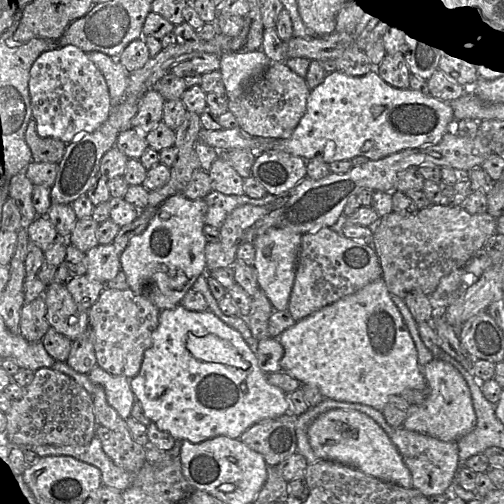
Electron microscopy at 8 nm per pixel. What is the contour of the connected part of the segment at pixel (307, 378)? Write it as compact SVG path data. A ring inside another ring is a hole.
M382 277L297 321L279 336L279 340L284 347L282 370L303 384L315 386L325 398L382 410L392 396L427 387L414 341Z

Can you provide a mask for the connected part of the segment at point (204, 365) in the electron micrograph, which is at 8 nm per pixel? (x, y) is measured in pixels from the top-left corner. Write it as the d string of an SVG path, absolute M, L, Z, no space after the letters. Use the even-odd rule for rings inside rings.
M178 305L173 309L164 309L160 312L158 325L152 334L151 345L144 353L140 371L135 377L129 379L129 384L145 415L157 425L160 431L170 434L176 441L188 440L192 443L200 443L217 436L239 438L244 431L261 420L291 413L286 393L270 383L267 374L259 367L258 355L251 350L239 331L224 323L212 311L190 311Z

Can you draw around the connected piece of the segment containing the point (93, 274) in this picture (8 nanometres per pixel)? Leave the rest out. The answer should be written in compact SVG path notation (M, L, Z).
M113 243L97 245L89 250L86 256L86 274L91 278L106 284L120 271L120 253Z

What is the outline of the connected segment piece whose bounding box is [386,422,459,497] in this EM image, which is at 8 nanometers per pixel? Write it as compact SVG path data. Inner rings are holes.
M386 422L386 424L392 429L391 433L389 433L388 436L390 437L391 441L396 446L396 448L398 449L405 465L407 466L407 468L411 472L413 488L418 489L423 495L425 495L427 497L430 497L430 496L436 495L436 494L449 493L449 488L450 488L451 484L453 482L456 482L456 474L459 470L458 441L442 441L442 440L439 440L437 438L428 436L426 434L421 434L418 432L407 430L403 426L392 427L387 422Z

